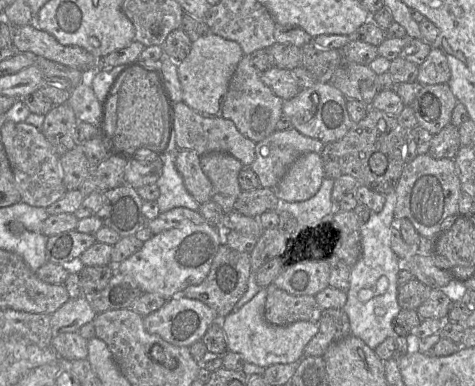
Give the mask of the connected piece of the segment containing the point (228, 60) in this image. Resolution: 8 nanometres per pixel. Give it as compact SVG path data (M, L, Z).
M212 33L193 40L188 56L177 62L183 101L203 116L219 116L230 79L243 56L238 43Z

